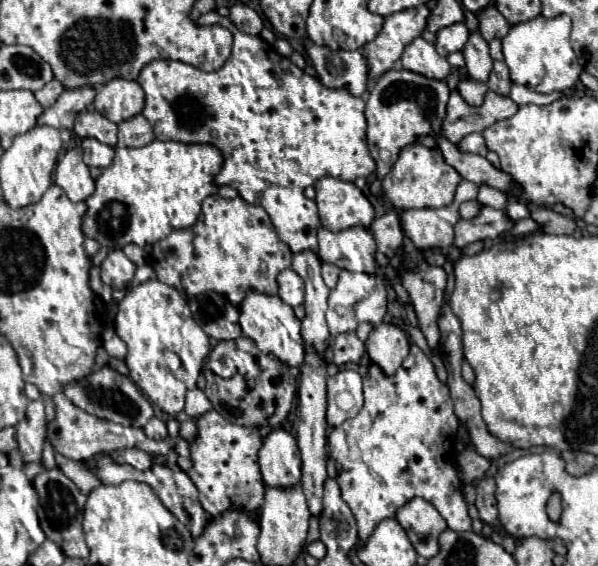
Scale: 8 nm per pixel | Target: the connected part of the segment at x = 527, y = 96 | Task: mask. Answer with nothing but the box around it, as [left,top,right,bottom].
[509,85,563,105]

